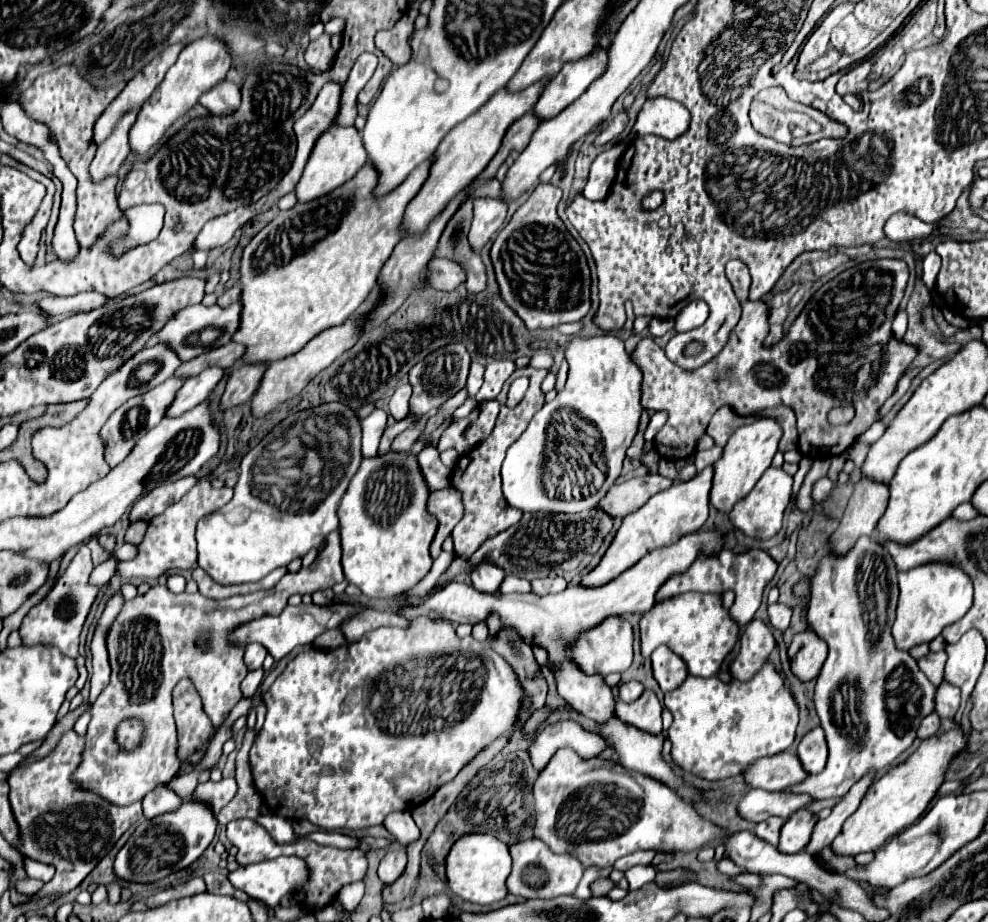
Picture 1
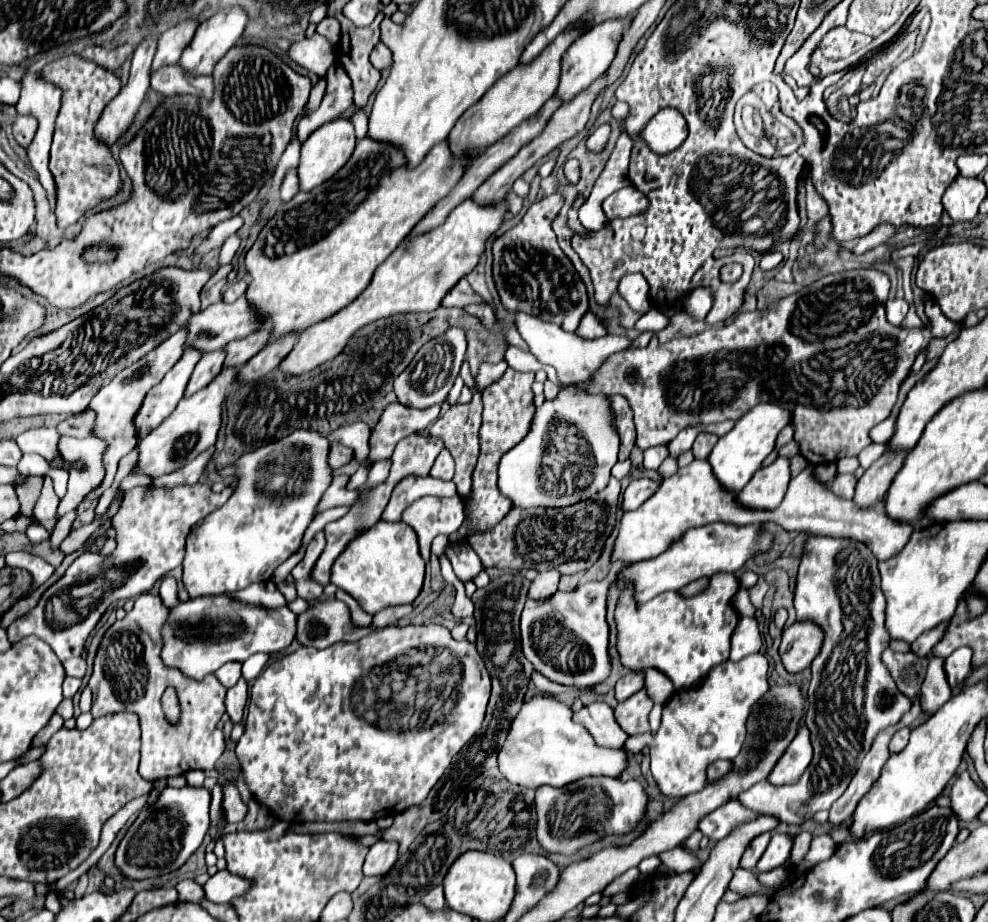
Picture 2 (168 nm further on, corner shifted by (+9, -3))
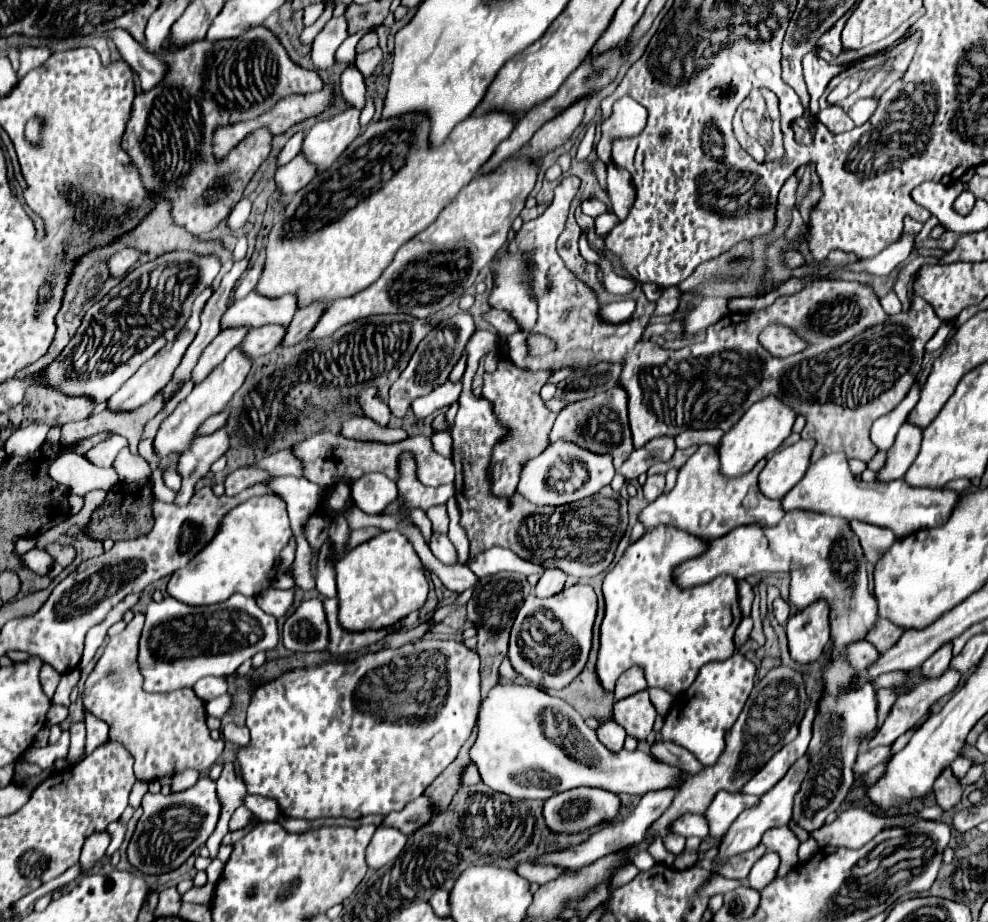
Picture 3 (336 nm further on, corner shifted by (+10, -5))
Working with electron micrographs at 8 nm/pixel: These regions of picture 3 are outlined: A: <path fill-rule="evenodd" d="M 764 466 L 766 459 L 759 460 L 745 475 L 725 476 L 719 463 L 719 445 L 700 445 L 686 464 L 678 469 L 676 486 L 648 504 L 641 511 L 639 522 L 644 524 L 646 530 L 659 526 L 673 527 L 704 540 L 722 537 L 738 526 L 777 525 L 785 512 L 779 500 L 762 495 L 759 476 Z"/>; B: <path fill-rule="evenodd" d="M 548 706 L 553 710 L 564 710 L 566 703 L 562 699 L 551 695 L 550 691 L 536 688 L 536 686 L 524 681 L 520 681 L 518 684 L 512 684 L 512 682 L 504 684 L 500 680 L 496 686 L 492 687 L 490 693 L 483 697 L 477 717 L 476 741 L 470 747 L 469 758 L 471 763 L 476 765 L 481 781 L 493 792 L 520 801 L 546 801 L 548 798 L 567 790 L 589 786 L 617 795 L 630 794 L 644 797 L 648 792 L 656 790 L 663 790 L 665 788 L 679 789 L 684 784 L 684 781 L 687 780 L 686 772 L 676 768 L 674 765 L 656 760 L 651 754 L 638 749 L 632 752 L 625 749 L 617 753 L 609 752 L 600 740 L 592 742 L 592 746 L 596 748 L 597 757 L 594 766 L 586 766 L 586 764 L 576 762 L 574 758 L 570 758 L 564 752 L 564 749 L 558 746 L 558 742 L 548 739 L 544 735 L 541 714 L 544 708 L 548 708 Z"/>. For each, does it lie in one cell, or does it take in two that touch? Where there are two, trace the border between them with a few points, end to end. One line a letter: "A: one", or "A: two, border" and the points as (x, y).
A: one
B: one

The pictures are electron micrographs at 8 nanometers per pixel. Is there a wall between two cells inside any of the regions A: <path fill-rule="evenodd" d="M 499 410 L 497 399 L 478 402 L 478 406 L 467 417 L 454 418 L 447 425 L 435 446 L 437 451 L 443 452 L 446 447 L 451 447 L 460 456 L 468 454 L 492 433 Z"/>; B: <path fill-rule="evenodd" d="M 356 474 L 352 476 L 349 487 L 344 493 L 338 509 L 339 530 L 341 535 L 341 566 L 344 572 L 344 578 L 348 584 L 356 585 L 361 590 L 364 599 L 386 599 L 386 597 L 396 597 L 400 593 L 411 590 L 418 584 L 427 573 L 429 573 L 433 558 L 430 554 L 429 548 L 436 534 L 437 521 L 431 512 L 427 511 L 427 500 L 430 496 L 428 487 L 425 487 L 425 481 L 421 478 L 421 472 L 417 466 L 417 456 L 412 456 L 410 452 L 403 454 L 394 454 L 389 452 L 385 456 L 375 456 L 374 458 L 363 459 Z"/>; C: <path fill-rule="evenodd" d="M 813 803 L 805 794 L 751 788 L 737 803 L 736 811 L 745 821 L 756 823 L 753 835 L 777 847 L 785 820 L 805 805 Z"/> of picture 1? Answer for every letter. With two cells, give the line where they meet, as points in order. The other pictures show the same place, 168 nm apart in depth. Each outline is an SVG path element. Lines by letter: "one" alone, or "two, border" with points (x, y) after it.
A: one
B: one
C: two, border (785, 819), (772, 815), (756, 824)

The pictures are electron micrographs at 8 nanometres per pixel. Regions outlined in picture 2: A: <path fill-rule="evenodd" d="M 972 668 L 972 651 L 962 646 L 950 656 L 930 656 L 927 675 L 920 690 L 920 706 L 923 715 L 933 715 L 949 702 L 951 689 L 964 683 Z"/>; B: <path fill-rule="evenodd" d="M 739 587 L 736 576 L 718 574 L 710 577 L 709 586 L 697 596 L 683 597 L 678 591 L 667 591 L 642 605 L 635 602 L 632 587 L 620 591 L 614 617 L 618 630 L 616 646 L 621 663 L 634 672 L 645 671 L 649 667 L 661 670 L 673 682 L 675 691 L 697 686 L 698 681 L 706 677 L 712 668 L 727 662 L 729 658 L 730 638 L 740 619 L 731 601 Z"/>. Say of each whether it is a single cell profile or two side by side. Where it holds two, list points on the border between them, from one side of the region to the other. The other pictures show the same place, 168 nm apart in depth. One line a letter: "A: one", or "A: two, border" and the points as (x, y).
A: two, border (944, 657), (943, 668), (946, 681), (951, 688)
B: one

